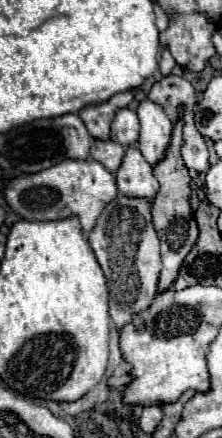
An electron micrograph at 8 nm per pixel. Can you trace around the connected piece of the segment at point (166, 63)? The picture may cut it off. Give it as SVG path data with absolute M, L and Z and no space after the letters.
M164 46L162 48L162 56L160 56L160 72L162 72L162 76L168 76L174 66L176 66L176 60L172 58L168 46Z

